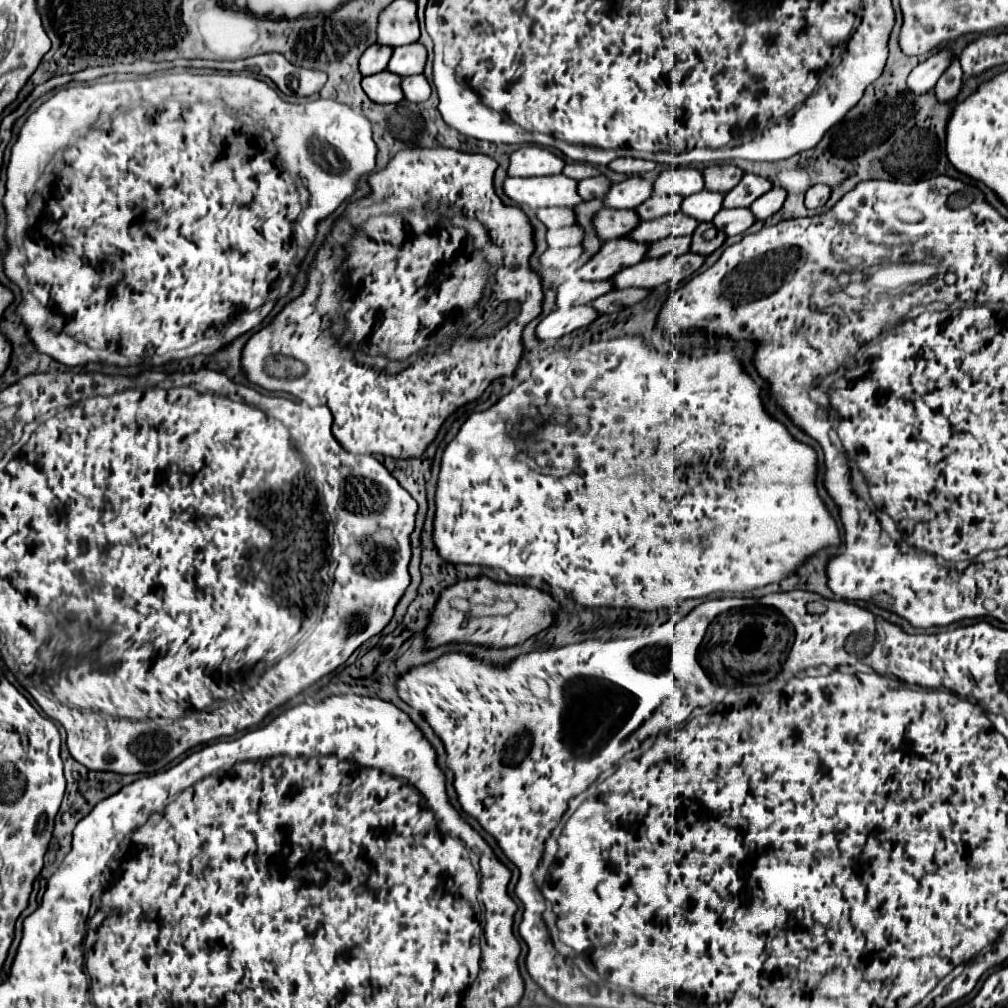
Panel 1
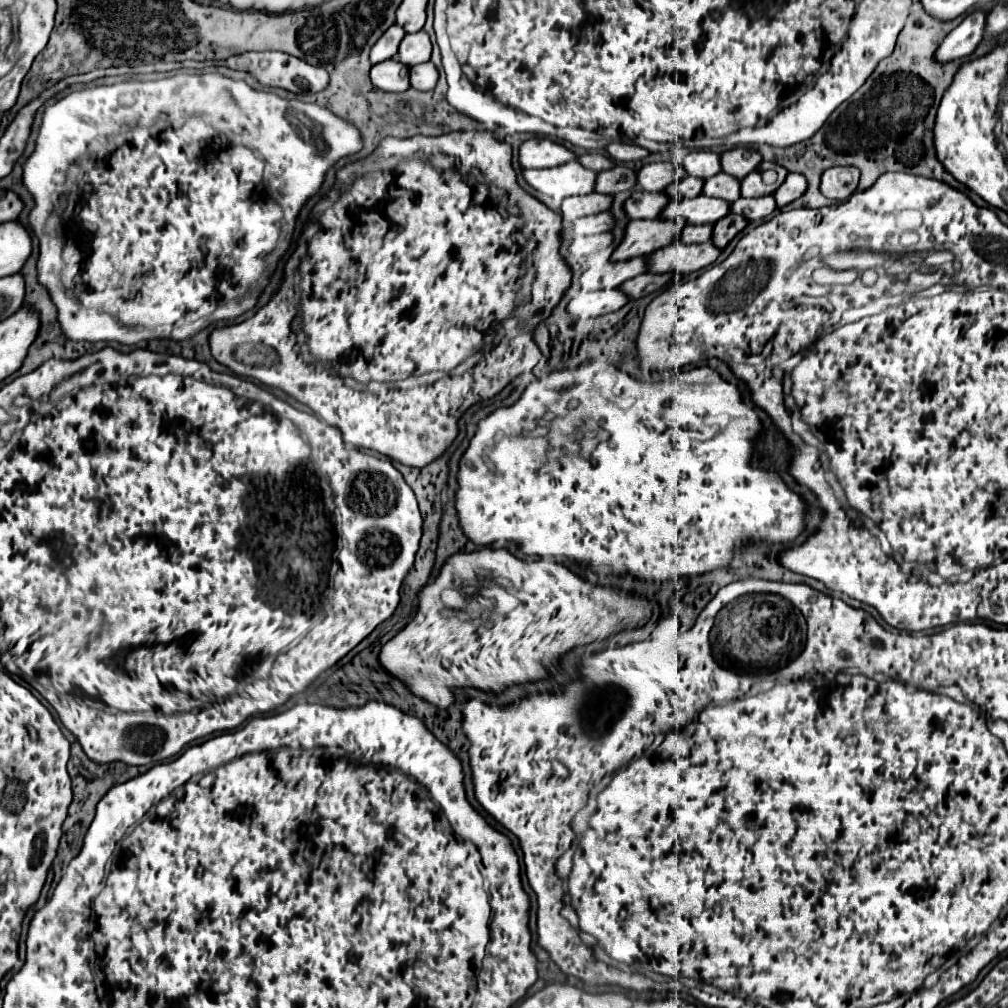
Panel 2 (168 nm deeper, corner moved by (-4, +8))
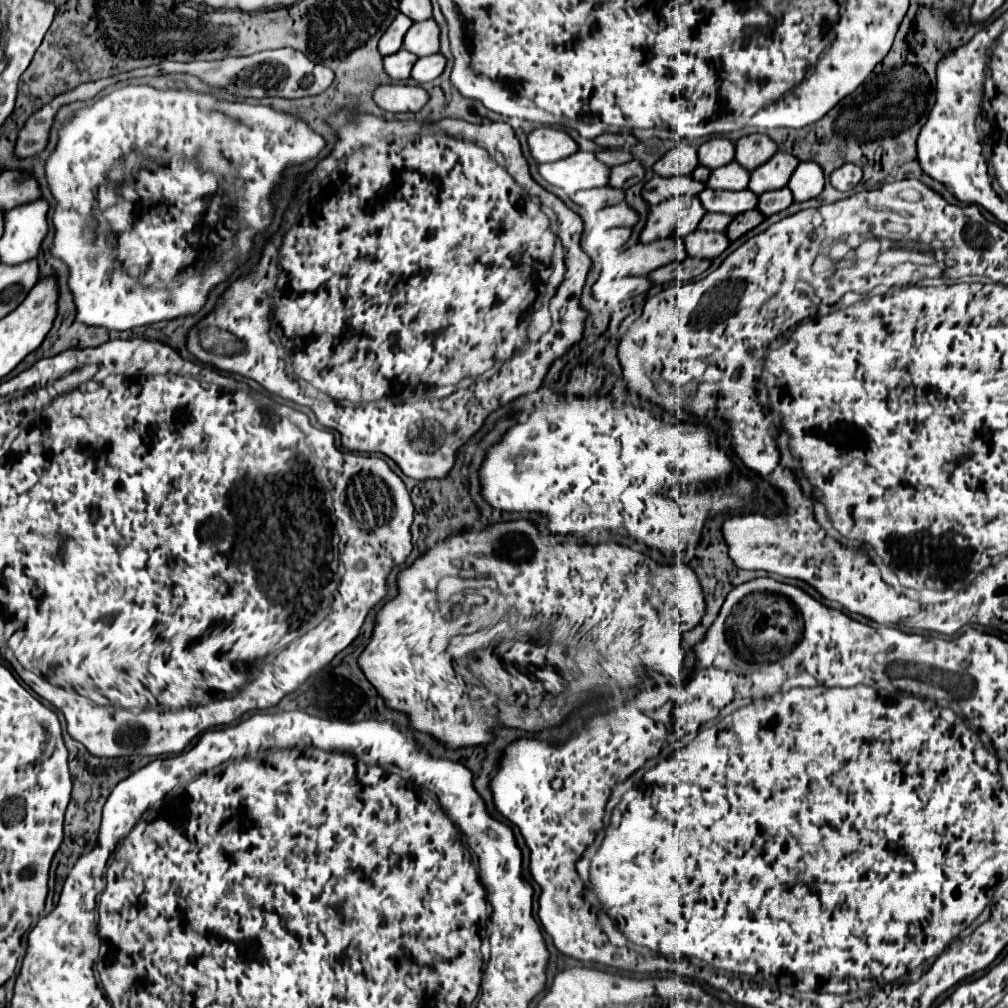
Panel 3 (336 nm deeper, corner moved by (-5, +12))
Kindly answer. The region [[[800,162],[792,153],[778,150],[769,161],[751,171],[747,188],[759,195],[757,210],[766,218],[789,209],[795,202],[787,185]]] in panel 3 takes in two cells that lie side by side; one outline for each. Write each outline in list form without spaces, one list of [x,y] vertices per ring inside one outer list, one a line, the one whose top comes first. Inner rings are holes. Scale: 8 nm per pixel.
[[[778,150],[769,161],[751,171],[747,188],[758,195],[783,189],[787,187],[800,162],[792,153]]]
[[[787,186],[783,187],[783,189],[761,193],[759,195],[759,206],[757,206],[757,210],[767,218],[789,209],[794,202],[792,191]]]

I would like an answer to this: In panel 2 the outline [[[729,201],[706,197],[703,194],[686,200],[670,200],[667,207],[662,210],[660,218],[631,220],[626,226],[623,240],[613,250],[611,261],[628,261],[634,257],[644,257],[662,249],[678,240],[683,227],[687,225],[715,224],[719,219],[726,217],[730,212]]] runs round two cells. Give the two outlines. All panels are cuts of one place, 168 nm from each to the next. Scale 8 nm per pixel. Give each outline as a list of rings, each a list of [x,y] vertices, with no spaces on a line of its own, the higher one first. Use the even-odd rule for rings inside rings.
[[[700,194],[686,200],[670,200],[660,219],[673,221],[683,218],[687,225],[715,224],[730,212],[729,206],[729,201]]]
[[[660,218],[631,220],[626,226],[623,240],[612,252],[611,261],[628,261],[650,255],[678,240],[685,225],[683,218],[673,221]]]

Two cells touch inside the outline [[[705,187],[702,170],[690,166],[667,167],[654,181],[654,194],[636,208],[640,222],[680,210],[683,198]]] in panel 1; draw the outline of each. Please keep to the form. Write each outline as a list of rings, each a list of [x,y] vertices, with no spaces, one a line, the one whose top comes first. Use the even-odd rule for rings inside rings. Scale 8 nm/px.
[[[690,166],[667,167],[654,181],[654,194],[688,197],[705,187],[702,170]]]
[[[652,194],[635,211],[639,215],[640,222],[650,221],[651,219],[657,219],[658,217],[663,217],[663,215],[680,210],[682,201],[683,196],[677,194]]]

